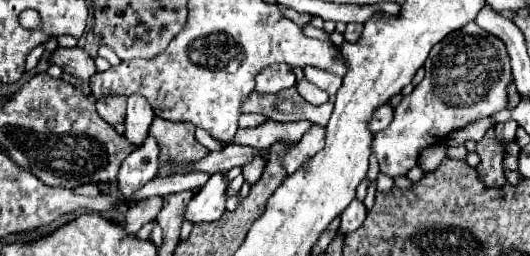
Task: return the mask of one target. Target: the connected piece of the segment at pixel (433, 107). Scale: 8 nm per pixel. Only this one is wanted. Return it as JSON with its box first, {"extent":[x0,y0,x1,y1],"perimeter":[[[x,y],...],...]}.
{"extent":[373,23,511,175],"perimeter":[[[467,23],[461,31],[453,31],[441,43],[433,47],[429,59],[425,61],[425,79],[413,89],[411,95],[405,95],[401,103],[393,109],[393,121],[387,129],[379,131],[373,139],[373,153],[379,161],[381,173],[385,175],[405,175],[411,167],[417,165],[419,151],[437,143],[439,139],[447,137],[451,131],[461,129],[477,119],[489,117],[507,107],[507,93],[505,87],[511,83],[511,67],[509,55],[501,39],[489,35],[477,23]]]}

